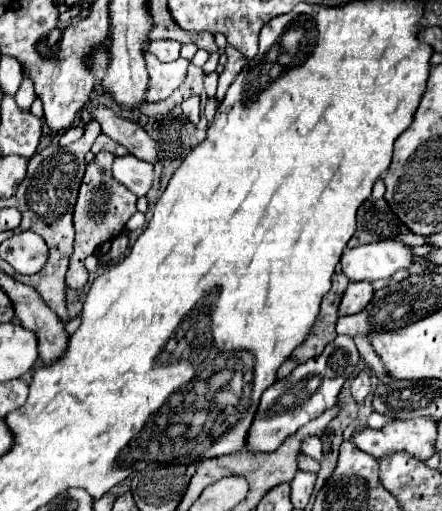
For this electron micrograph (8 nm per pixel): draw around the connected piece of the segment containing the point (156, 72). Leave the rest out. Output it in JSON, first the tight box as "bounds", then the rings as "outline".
{"bounds":[146,52,190,102],"outline":[[[146,52],[146,66],[148,66],[148,74],[150,74],[146,102],[160,102],[160,100],[166,100],[186,80],[190,60],[178,58],[174,62],[164,64],[156,56],[150,56]]]}

